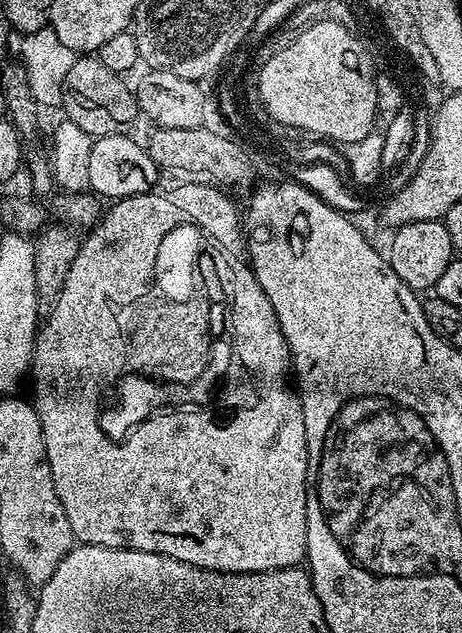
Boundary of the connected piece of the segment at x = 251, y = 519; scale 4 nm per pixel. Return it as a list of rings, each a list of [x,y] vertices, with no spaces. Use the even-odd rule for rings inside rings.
[[[155,194],[123,198],[112,202],[109,206],[111,208],[102,212],[99,222],[86,232],[87,240],[84,238],[80,242],[79,252],[69,268],[64,288],[55,306],[45,315],[35,336],[30,378],[35,379],[33,402],[41,421],[49,469],[53,473],[53,489],[57,489],[57,497],[61,497],[61,509],[65,509],[65,517],[69,517],[69,529],[73,529],[80,544],[126,547],[133,551],[157,553],[201,569],[223,571],[227,575],[298,567],[307,557],[307,434],[296,388],[292,380],[291,383],[287,380],[287,374],[292,374],[293,364],[285,333],[281,333],[277,313],[273,305],[269,305],[265,289],[261,289],[254,271],[242,258],[225,257],[225,269],[221,269],[222,254],[211,263],[215,277],[221,275],[221,295],[217,299],[211,297],[203,273],[199,273],[201,281],[189,291],[185,299],[177,299],[173,295],[169,297],[163,291],[159,267],[153,265],[153,253],[155,247],[157,253],[159,247],[163,247],[163,237],[179,233],[175,225],[183,219],[183,214],[177,205],[167,200],[166,194]],[[129,379],[143,379],[163,389],[173,387],[173,391],[169,391],[169,395],[151,395],[151,405],[143,417],[129,423],[121,437],[115,437],[105,429],[103,417],[113,407],[117,407],[121,389]]]

